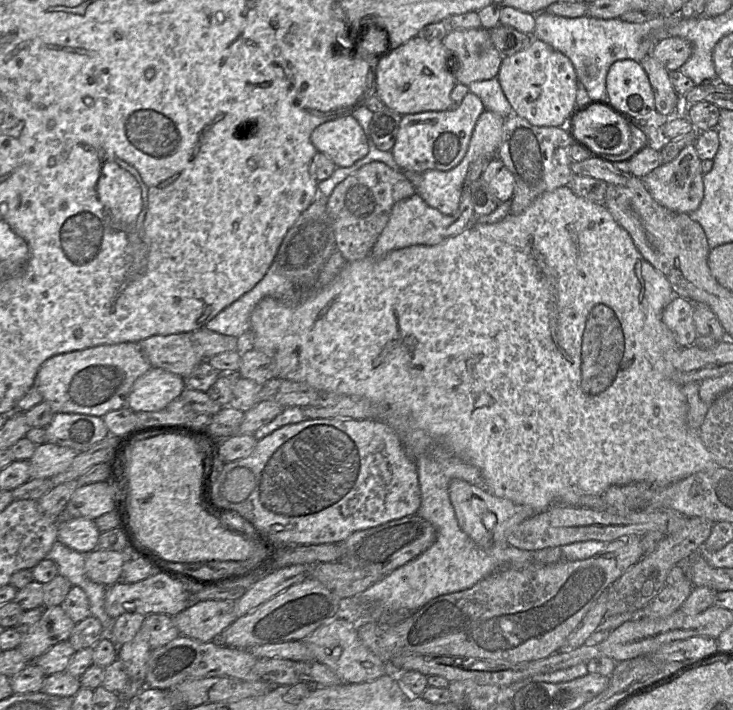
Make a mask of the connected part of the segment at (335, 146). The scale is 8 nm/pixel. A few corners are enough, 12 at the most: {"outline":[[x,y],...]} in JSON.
{"outline":[[352,115],[322,123],[310,141],[336,167],[368,153]]}

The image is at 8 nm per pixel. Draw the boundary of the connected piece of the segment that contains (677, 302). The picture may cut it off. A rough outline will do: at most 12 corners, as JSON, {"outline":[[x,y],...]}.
{"outline":[[676,295],[662,320],[677,345],[694,345],[699,335],[690,300]]}

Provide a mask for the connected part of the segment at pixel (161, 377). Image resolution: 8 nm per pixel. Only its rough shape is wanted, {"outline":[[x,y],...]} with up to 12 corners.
{"outline":[[151,367],[132,386],[133,412],[165,408],[185,390],[184,378]]}

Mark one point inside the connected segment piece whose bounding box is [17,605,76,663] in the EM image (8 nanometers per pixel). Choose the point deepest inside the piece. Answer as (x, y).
(54, 626)

